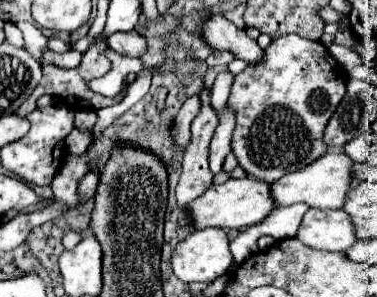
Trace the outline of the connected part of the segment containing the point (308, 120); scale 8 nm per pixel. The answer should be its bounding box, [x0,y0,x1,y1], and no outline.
[228,35,346,183]

